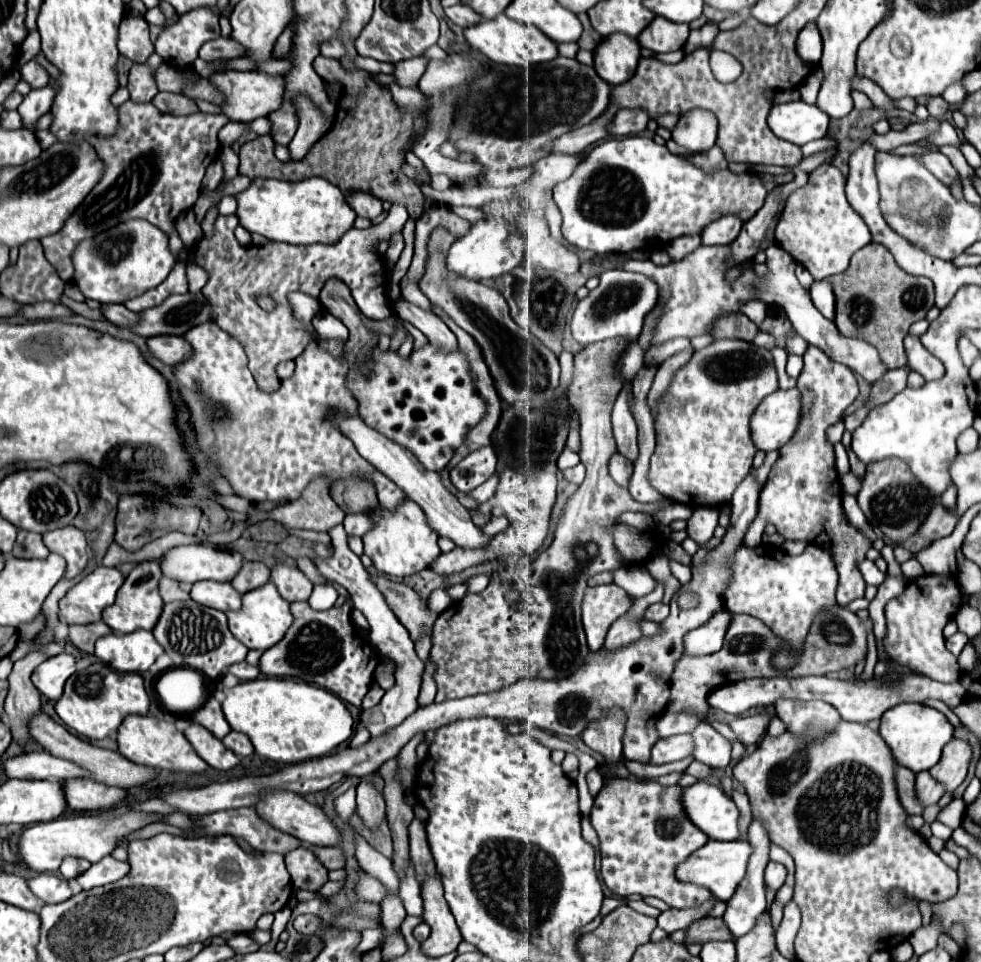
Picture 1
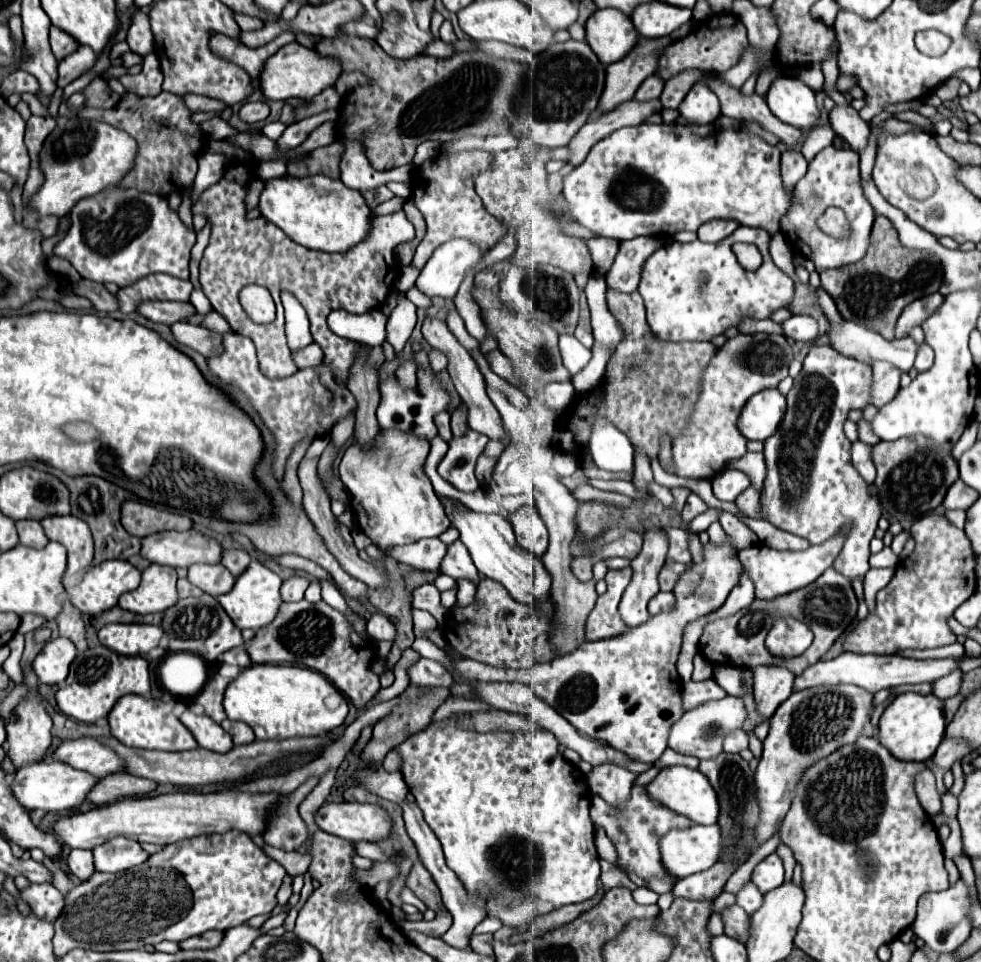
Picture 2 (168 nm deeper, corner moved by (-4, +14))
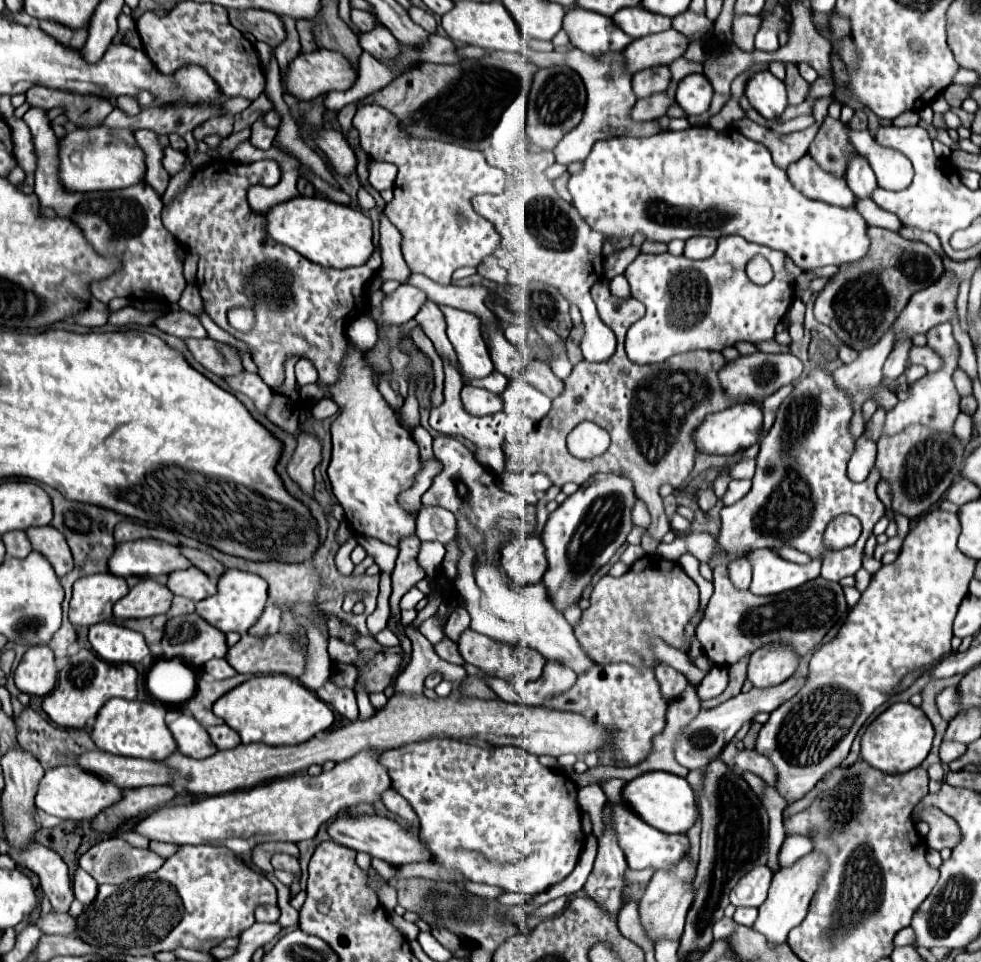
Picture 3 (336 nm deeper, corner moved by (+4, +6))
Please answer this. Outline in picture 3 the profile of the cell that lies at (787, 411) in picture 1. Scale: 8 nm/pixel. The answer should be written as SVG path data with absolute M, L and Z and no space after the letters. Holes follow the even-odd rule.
M737 403L733 407L727 407L719 413L711 413L711 417L705 417L705 421L695 429L693 441L695 447L703 453L715 453L715 455L735 455L737 451L743 451L761 439L761 425L763 425L763 411L757 403Z

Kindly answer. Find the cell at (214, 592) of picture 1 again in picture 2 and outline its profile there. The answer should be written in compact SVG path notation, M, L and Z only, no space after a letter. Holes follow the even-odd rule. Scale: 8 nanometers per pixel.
M191 565L187 579L213 597L229 593L229 589L235 585L235 577L231 577L223 565Z

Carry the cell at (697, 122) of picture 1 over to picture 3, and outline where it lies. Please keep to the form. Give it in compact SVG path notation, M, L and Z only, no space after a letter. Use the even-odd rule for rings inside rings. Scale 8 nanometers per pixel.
M687 75L677 87L677 103L687 117L703 115L709 109L713 97L713 87L705 75Z

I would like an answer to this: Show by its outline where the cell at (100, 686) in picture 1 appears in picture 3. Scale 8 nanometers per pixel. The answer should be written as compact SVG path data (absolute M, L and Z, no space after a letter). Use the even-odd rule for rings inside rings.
M81 649L69 657L69 663L59 673L57 687L43 699L43 711L59 727L83 729L97 717L99 709L113 697L135 699L137 697L137 671L133 665L115 665L99 659L93 651Z

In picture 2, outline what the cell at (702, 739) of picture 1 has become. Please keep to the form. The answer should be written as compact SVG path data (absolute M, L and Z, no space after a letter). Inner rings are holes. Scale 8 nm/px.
M737 729L735 733L731 733L731 735L725 737L723 749L725 749L727 753L741 753L743 749L747 749L747 745L749 745L749 737L747 737L747 733L741 731L741 729Z

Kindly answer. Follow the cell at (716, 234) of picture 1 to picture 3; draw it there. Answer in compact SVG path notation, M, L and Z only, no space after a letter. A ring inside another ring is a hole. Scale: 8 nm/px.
M691 237L685 241L685 257L689 259L707 259L715 253L717 239L713 237Z

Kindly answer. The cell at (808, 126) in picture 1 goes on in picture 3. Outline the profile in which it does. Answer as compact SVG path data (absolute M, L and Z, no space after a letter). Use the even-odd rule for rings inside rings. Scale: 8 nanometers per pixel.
M769 71L755 73L747 81L745 95L751 101L751 105L765 119L771 119L771 121L779 119L783 115L783 111L787 109L787 105L789 105L785 83L781 79L777 79L775 75L771 75Z

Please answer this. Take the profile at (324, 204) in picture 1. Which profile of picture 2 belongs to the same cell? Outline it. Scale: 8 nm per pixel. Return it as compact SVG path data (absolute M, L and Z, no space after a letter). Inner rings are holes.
M323 175L313 177L277 177L269 179L261 199L261 215L275 223L289 239L309 249L327 253L345 253L357 243L365 241L371 229L371 209L367 207L363 195L355 189L345 187L339 179L329 179Z

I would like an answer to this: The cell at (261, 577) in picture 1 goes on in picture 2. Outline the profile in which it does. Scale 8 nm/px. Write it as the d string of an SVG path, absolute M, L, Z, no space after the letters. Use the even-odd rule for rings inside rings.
M223 549L221 565L225 565L231 571L233 577L239 577L239 573L243 573L249 563L251 563L251 557L245 551L241 551L241 549Z

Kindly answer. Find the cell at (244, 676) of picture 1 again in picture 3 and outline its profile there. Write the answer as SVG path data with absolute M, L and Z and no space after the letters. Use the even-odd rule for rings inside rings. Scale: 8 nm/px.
M211 659L211 661L207 661L205 663L205 671L209 675L213 675L215 679L227 679L227 677L237 675L237 671L225 659Z

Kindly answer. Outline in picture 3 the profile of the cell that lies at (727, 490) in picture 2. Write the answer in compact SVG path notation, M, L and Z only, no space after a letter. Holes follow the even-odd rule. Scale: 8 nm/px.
M743 459L731 471L731 479L753 479L756 470L755 459Z

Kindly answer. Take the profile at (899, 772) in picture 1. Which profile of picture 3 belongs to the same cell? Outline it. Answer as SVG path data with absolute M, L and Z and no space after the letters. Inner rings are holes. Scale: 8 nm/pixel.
M923 807L919 811L919 821L925 821L929 823L931 831L929 835L925 837L927 839L927 845L935 851L941 851L943 847L953 847L959 843L959 827L957 823L945 815L941 809L935 809L935 807Z

